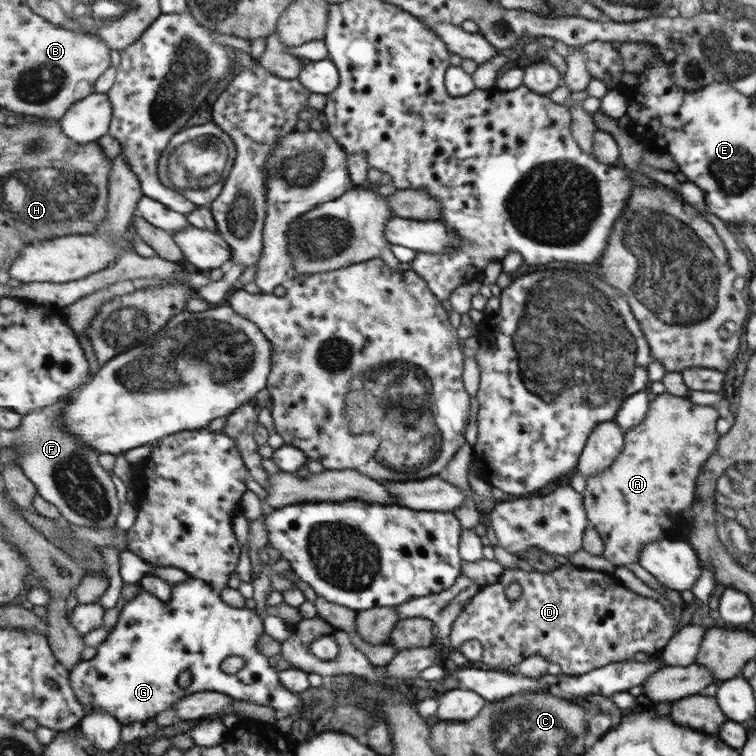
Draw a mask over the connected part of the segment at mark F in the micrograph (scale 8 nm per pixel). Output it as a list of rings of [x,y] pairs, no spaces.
[[[88,383],[81,386],[77,392],[61,400],[59,404],[47,406],[47,408],[36,410],[34,413],[24,417],[22,427],[18,429],[6,429],[2,434],[2,447],[20,449],[20,462],[25,474],[30,477],[37,486],[39,494],[58,506],[65,514],[64,519],[70,523],[89,526],[90,528],[114,528],[118,517],[122,512],[122,502],[118,498],[118,488],[112,476],[106,472],[106,468],[100,464],[98,450],[80,445],[80,441],[72,435],[70,429],[63,422],[63,416],[68,405],[71,405],[79,394],[88,387]]]

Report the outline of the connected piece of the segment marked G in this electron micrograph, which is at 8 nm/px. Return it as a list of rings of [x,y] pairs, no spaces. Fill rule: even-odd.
[[[188,576],[188,578],[187,581],[173,586],[174,596],[169,603],[164,602],[164,600],[158,598],[155,594],[143,589],[139,596],[123,607],[120,622],[115,626],[114,630],[111,631],[107,639],[97,648],[99,651],[96,656],[93,659],[82,661],[71,671],[72,684],[75,687],[76,694],[79,695],[80,702],[82,702],[86,708],[86,715],[92,715],[92,713],[104,709],[104,711],[108,711],[108,713],[112,713],[112,715],[118,718],[124,726],[126,726],[126,724],[134,724],[134,722],[144,723],[147,720],[154,719],[162,712],[175,709],[176,706],[179,705],[179,702],[183,701],[183,698],[186,698],[188,695],[194,693],[216,692],[227,694],[232,699],[244,705],[246,702],[251,702],[256,704],[256,706],[270,706],[270,708],[274,708],[279,714],[293,716],[295,718],[301,717],[298,715],[298,713],[302,713],[302,699],[300,699],[299,693],[293,693],[284,685],[280,686],[278,674],[272,670],[268,658],[266,658],[266,655],[262,656],[260,650],[256,650],[256,642],[259,642],[259,638],[262,637],[260,634],[265,632],[265,628],[262,628],[262,620],[256,616],[254,609],[228,606],[227,603],[223,601],[222,596],[220,596],[216,590],[213,590],[212,586],[208,585],[207,582],[200,579],[194,579],[192,576]],[[234,654],[244,659],[244,666],[236,672],[236,674],[226,674],[226,672],[220,670],[220,662]],[[186,670],[190,670],[191,683],[187,688],[182,688],[182,686],[180,686],[180,676],[182,676]]]

